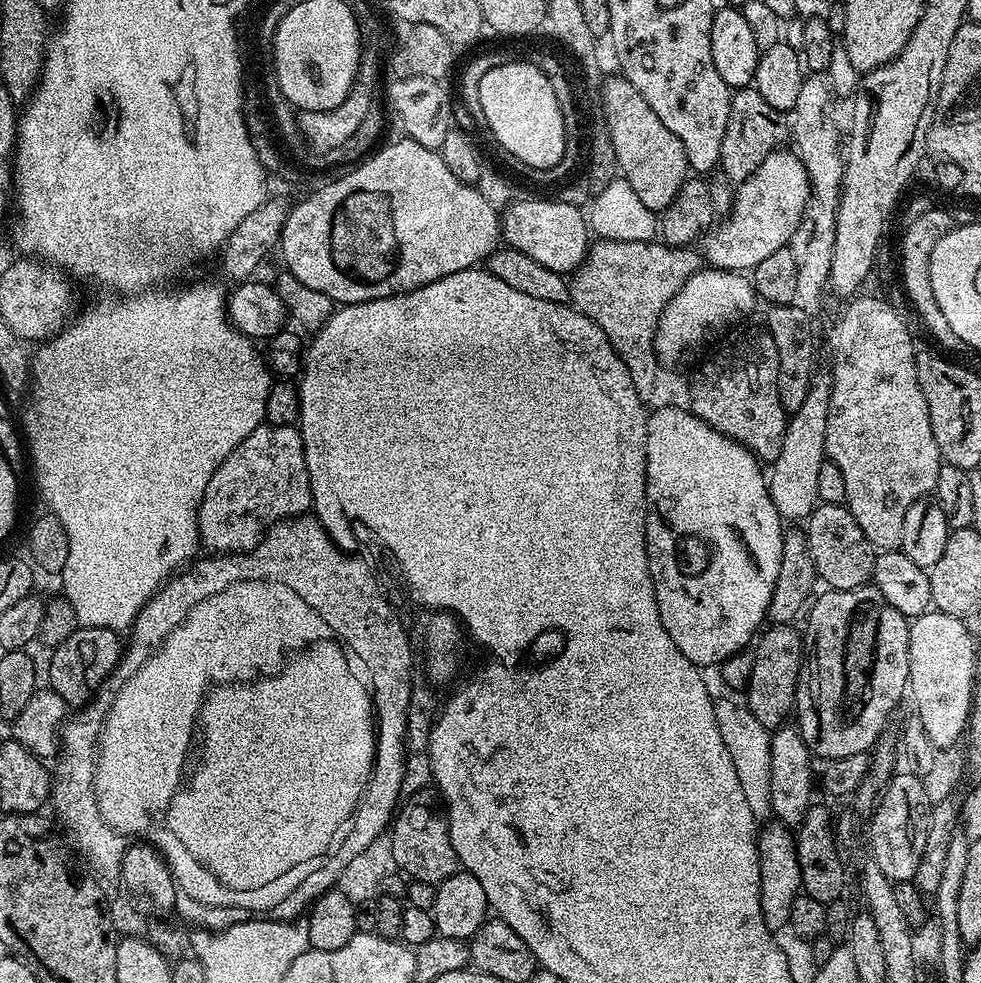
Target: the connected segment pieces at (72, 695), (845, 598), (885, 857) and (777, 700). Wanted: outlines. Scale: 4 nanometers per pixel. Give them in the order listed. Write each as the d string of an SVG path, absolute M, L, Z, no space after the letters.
M77 627L66 642L51 649L48 660L47 687L60 695L64 703L79 710L96 694L96 689L108 679L108 675L116 669L122 655L121 637L108 628Z
M865 586L863 588L851 588L850 590L824 590L824 593L817 595L811 601L810 607L807 609L808 614L808 632L812 635L812 644L814 655L820 659L819 675L817 675L818 684L814 690L815 705L819 709L819 729L820 736L817 740L807 739L807 746L811 755L816 758L833 760L834 758L846 758L854 754L862 754L873 749L880 736L880 731L888 724L888 719L892 716L892 711L900 704L900 699L905 699L906 693L909 691L908 671L910 670L910 638L908 637L908 629L910 627L909 617L903 616L898 610L894 610L894 606L890 606L890 602L886 602L886 598L882 598L882 594L875 586Z
M896 772L883 785L882 790L884 790L884 793L879 793L880 805L877 806L876 813L872 816L872 825L868 828L868 844L872 847L870 860L891 882L911 881L918 868L919 859L922 858L922 850L928 832L930 809L930 799L928 800L928 792L924 789L924 784L925 781L921 777Z
M791 623L765 627L751 649L754 654L754 666L750 670L746 685L746 703L750 714L754 714L754 718L758 718L758 722L762 722L762 726L770 730L780 728L793 715L796 688L800 684L802 669L805 667L804 644L794 628Z

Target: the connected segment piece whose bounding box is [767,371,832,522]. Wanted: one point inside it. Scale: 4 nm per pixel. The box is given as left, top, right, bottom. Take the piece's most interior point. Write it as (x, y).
(793, 483)

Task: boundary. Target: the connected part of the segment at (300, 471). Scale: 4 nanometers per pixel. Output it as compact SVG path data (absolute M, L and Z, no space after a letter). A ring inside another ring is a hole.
M267 422L260 424L239 446L232 451L230 458L214 470L198 510L196 527L200 529L199 543L209 548L212 554L243 554L252 551L260 543L266 529L277 520L301 516L308 511L303 503L311 500L310 478L306 470L306 454L302 446L299 427L287 424L274 426Z

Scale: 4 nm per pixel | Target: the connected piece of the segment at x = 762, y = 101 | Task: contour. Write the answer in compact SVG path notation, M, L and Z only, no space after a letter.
M755 86L737 88L730 102L730 118L726 122L726 134L722 134L722 154L719 171L724 172L734 182L750 178L767 155L779 149L790 136L785 113L774 110Z

